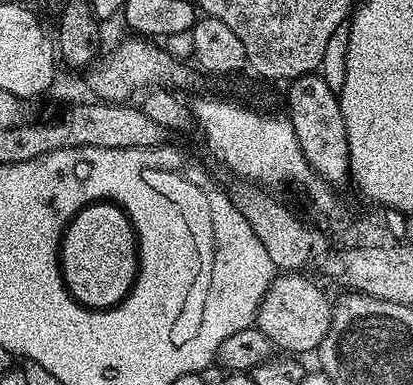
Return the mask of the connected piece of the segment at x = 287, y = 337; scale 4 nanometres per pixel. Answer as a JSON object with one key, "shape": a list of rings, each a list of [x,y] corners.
{"shape":[[[283,272],[271,281],[271,287],[259,305],[255,317],[255,326],[265,332],[272,347],[281,349],[291,356],[304,356],[310,352],[318,351],[321,340],[329,332],[331,323],[332,299],[323,295],[323,290],[315,282],[303,278],[299,272]]]}

